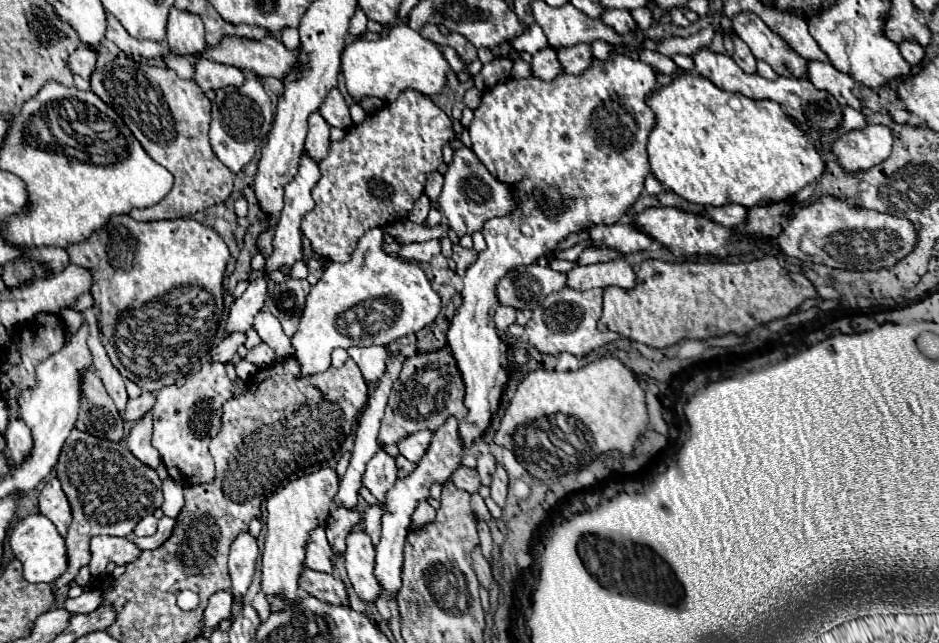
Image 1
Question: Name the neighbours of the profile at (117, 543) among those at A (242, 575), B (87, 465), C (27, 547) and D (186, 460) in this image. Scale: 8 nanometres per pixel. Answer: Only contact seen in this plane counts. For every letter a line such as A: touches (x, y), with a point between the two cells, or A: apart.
A: apart
B: touches (102, 534)
C: apart
D: apart

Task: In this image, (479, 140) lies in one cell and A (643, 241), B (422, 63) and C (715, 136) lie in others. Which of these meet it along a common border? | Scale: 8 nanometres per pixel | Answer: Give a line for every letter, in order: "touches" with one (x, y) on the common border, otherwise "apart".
A: touches (608, 224)
B: apart
C: touches (651, 129)

